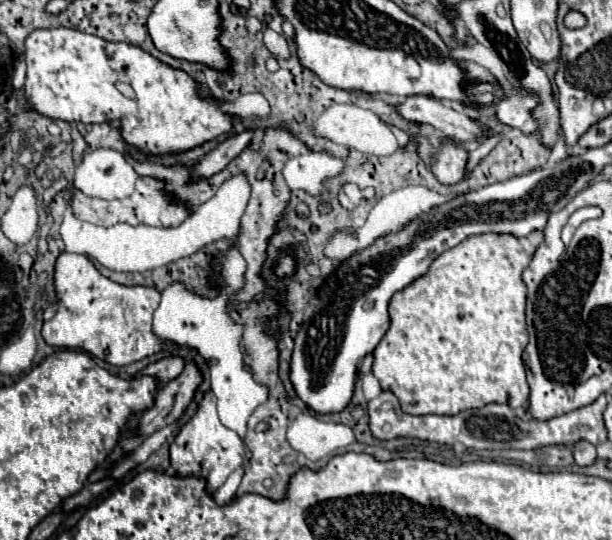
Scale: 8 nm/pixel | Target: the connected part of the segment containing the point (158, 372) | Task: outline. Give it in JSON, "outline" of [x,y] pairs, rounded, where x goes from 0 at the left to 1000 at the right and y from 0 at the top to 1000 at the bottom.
{"outline":[[[278,657],[278,661],[268,661],[268,665],[261,665],[261,669],[245,672],[245,676],[242,676],[235,687],[229,687],[225,694],[248,694],[248,698],[258,702],[261,713],[268,713],[268,709],[275,709],[278,702],[284,702],[284,698],[291,698],[291,694],[297,691],[301,672],[304,672],[304,669],[301,669],[294,657]]]}

